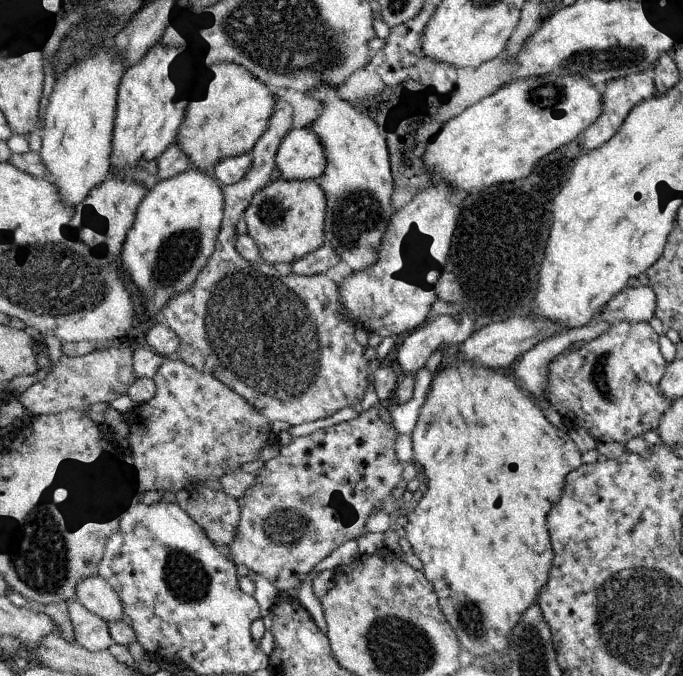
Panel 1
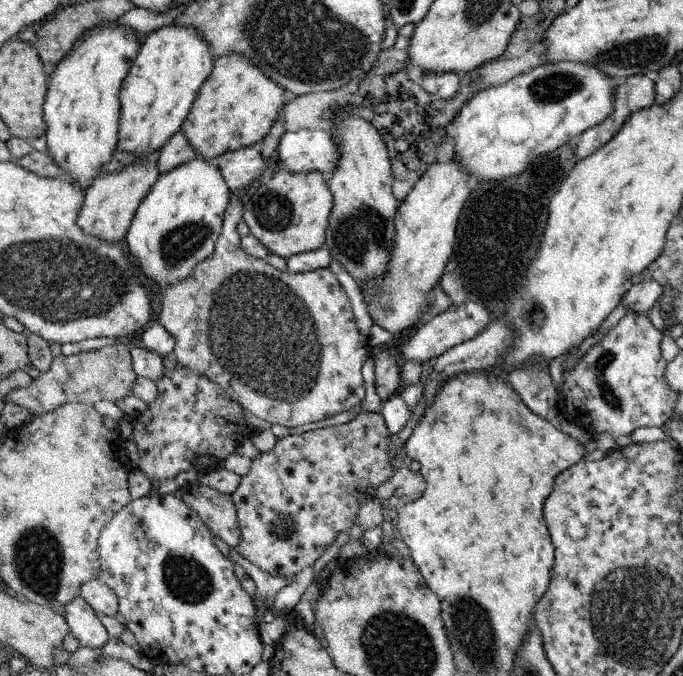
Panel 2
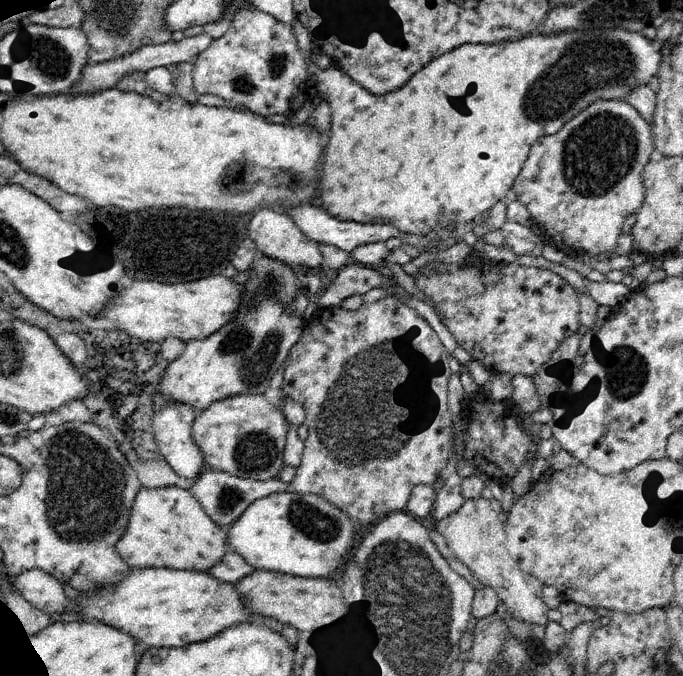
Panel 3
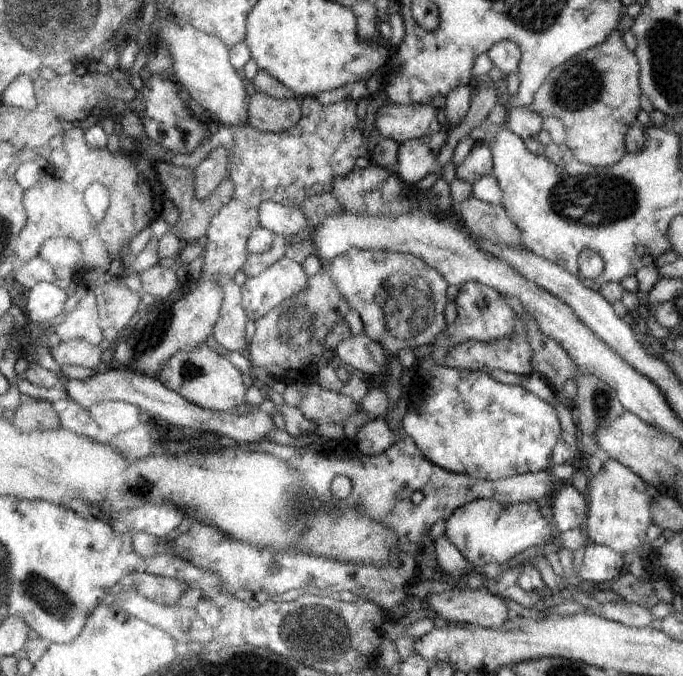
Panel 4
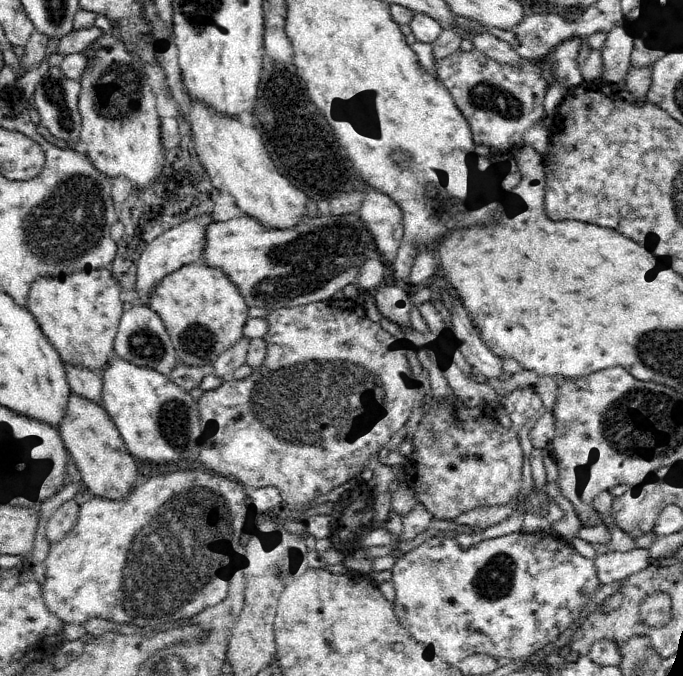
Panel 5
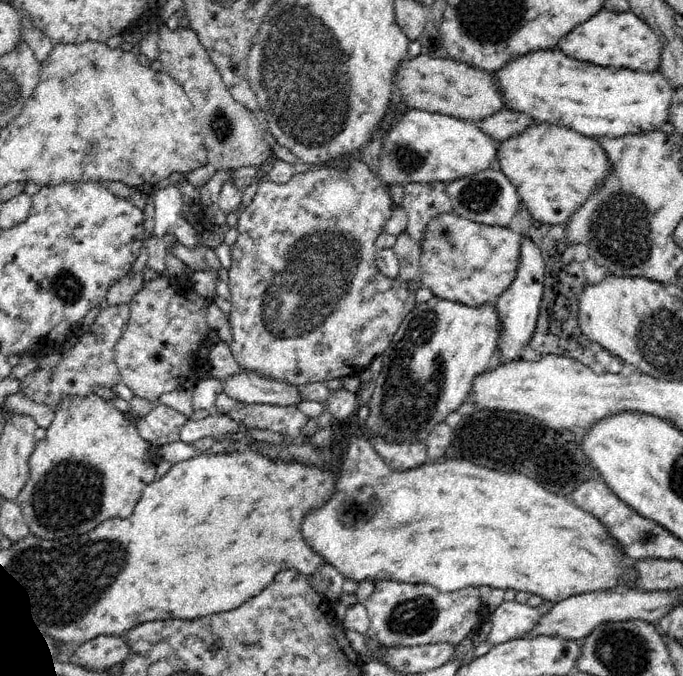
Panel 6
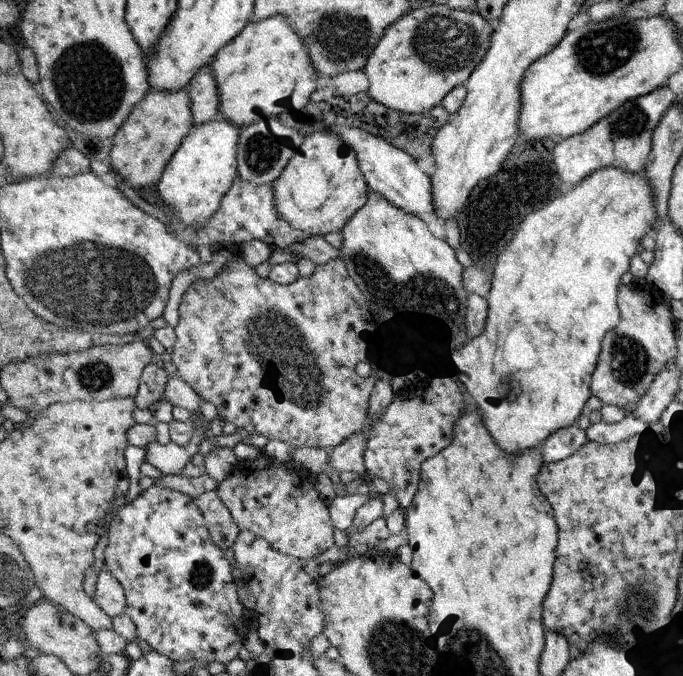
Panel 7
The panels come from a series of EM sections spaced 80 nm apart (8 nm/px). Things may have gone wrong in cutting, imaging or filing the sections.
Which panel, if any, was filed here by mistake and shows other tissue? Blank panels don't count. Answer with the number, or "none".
4

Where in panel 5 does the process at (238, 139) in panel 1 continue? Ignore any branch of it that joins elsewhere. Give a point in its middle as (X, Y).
(81, 313)

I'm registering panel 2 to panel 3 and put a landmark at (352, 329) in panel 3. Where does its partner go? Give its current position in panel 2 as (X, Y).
(345, 351)

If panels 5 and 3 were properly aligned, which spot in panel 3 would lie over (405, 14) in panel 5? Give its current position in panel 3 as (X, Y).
(129, 85)

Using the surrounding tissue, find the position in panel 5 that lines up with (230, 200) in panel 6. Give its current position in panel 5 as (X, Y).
(321, 514)

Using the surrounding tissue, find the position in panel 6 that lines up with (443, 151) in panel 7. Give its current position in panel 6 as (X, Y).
(552, 369)

